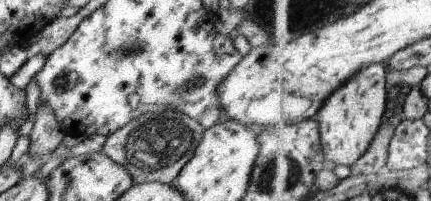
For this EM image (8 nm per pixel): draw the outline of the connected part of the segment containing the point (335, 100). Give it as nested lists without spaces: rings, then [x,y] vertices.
[[[374,64],[362,70],[347,84],[337,89],[316,115],[321,129],[326,159],[338,165],[354,165],[371,147],[384,116],[388,114],[390,91],[386,91],[386,64]]]

